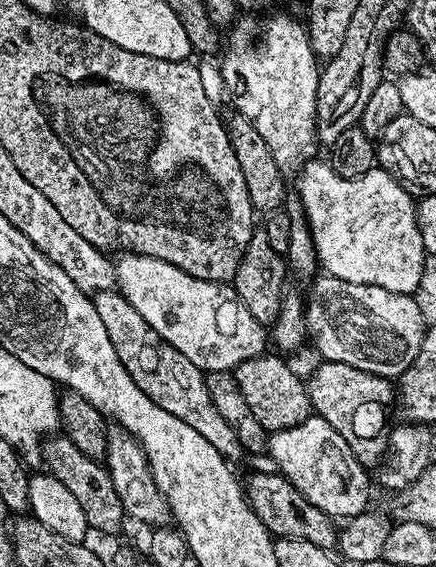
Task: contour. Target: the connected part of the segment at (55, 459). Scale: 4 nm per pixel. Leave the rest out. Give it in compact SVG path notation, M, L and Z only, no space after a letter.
M55 434L50 437L42 445L41 460L45 465L46 471L57 478L57 482L61 482L66 488L73 493L73 498L77 498L78 504L81 505L81 510L85 510L85 518L87 519L88 529L99 532L119 532L123 528L123 520L125 521L125 513L121 506L121 498L117 498L117 489L113 487L113 478L107 473L106 467L100 461L89 458L89 454L73 446L73 442L66 434Z

